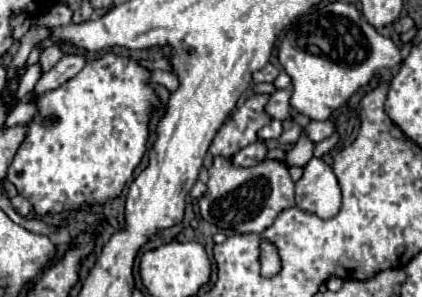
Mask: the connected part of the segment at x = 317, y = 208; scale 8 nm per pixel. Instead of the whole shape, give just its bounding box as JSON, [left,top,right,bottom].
[295,157,341,219]

